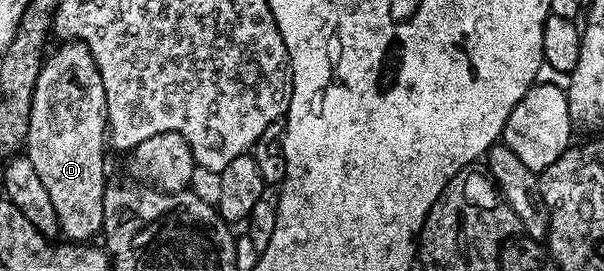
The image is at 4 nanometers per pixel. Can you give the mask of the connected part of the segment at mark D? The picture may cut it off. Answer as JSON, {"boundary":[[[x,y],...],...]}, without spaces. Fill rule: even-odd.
{"boundary":[[[64,40],[59,43],[60,47],[56,51],[49,53],[45,57],[38,76],[36,77],[36,87],[32,93],[32,107],[30,107],[30,116],[28,117],[28,136],[26,139],[26,157],[30,164],[34,164],[34,172],[38,172],[38,180],[46,184],[46,192],[50,192],[50,201],[54,204],[54,212],[60,221],[60,234],[65,239],[71,240],[76,244],[84,244],[101,233],[103,228],[103,196],[106,189],[104,182],[104,142],[106,146],[106,135],[108,128],[108,109],[106,108],[106,88],[102,88],[102,76],[98,72],[98,64],[94,64],[94,56],[85,42],[79,40]]]}

